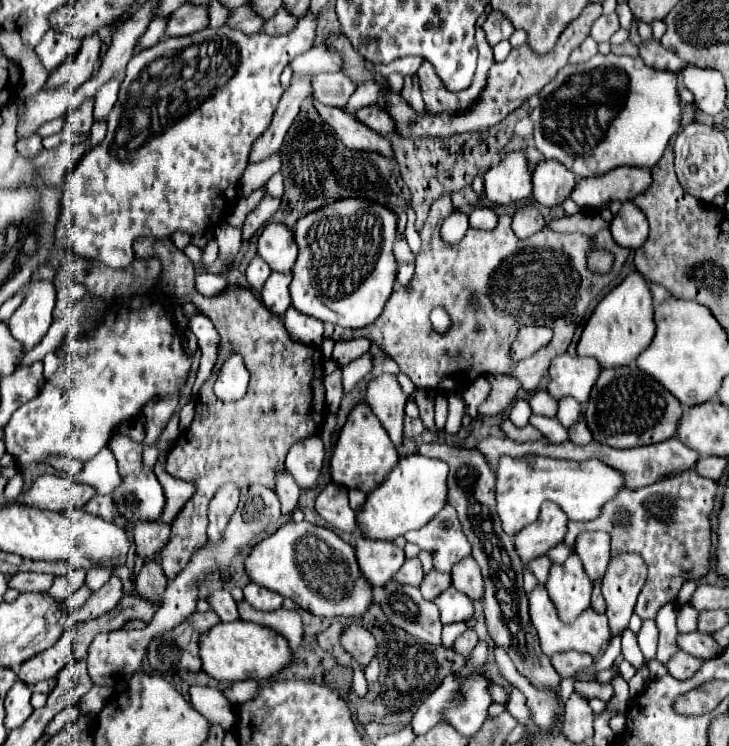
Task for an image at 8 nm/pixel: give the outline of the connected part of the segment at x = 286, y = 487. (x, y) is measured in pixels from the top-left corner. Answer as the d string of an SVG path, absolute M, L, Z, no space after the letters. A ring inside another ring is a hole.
M285 470L285 474L281 474L281 478L277 480L277 496L281 500L281 510L285 516L291 516L293 510L297 508L297 502L299 502L299 494L301 494L301 488L295 484L293 476Z

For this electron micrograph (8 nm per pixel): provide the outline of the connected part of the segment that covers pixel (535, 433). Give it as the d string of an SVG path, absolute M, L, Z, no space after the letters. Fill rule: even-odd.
M509 420L503 422L503 432L505 432L507 438L511 438L515 442L535 442L535 440L541 440L543 438L543 434L535 426L527 424L523 428L517 428Z

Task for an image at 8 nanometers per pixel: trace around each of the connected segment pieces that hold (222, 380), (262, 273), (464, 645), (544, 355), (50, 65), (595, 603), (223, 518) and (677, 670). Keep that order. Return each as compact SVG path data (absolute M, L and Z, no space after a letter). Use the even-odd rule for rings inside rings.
M233 354L223 364L223 370L215 384L215 394L227 402L233 402L243 398L245 392L247 392L247 370L243 366L241 356ZM237 372L241 372L241 376Z
M253 258L253 262L247 268L247 282L255 292L261 292L261 288L265 284L265 280L269 278L269 274L271 274L269 266L261 258Z
M467 628L467 630L465 630L465 632L455 640L453 648L455 648L459 654L469 656L471 650L475 648L475 644L477 644L477 632L475 632L473 628Z
M449 194L433 202L421 230L423 246L415 258L415 276L405 287L399 288L397 284L375 322L357 330L325 324L325 338L369 338L389 356L397 356L401 372L407 374L419 390L461 394L469 388L473 378L489 374L513 376L523 390L535 390L551 360L565 354L579 316L585 316L589 304L621 272L629 250L617 246L607 228L599 230L597 246L611 250L615 254L615 264L609 274L593 274L587 270L585 260L589 238L583 234L559 234L545 226L531 238L521 240L511 230L509 214L501 214L493 230L467 230L467 236L459 244L447 246L439 238L439 228L453 212L455 208ZM471 298L477 298L479 306L473 306ZM437 306L443 306L451 318L451 326L445 334L435 332L429 322L429 314ZM519 318L523 318L523 324L549 326L553 338L531 358L513 362L509 352L521 328Z
M47 30L41 42L35 46L35 54L47 72L53 72L53 68L59 68L65 60L73 58L75 50L79 50L79 40L55 30Z
M602 578L594 583L591 596L591 607L598 613L605 613L606 603L602 595L601 585Z
M223 486L215 494L209 506L209 526L207 526L207 534L211 542L219 542L223 538L223 530L229 524L233 512L237 510L237 504L239 504L237 486Z
M677 652L677 654L669 660L667 670L669 670L669 674L671 674L673 678L677 678L677 680L687 680L687 678L691 678L691 676L699 670L699 666L701 666L701 660L693 658L691 654Z

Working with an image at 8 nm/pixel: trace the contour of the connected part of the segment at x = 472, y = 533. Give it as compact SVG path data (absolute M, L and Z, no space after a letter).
M421 444L419 452L429 458L439 458L449 464L449 504L457 510L463 532L471 544L471 554L481 568L485 588L481 596L487 632L495 646L503 648L513 660L515 668L529 678L535 686L547 688L557 686L561 676L553 670L553 664L541 654L537 632L529 620L527 592L523 590L523 564L517 558L513 536L509 536L497 514L495 502L495 474L487 458L477 448L457 448L449 444Z

